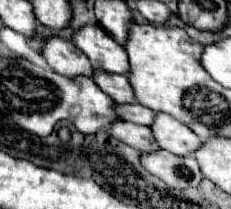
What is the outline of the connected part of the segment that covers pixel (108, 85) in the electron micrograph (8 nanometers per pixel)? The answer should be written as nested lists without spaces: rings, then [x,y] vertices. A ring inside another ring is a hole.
[[[95,72],[95,74],[93,74],[93,80],[95,80],[95,84],[97,84],[105,94],[109,94],[117,104],[137,102],[135,92],[133,92],[133,88],[131,88],[131,84],[129,84],[129,80],[127,80],[125,76]]]

